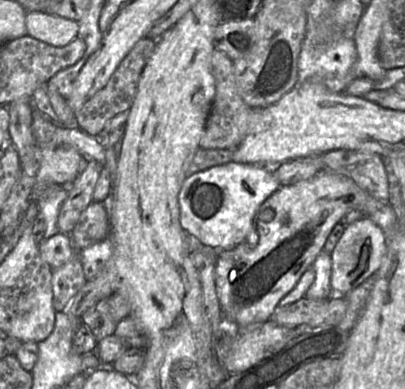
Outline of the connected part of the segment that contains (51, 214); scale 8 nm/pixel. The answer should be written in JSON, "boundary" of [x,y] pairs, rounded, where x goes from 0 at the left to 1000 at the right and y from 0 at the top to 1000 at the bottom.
{"boundary":[[[133,473],[116,483],[104,504],[91,504],[94,560],[106,560],[114,573],[111,614],[121,614],[148,596],[143,555],[156,522],[170,501],[170,483],[173,478]]]}

